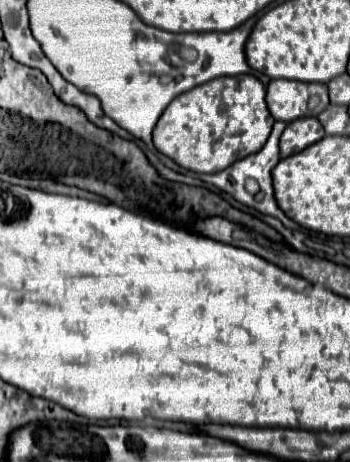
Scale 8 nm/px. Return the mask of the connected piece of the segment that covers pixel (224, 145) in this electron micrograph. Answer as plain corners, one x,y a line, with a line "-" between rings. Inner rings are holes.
250,73
218,77
198,85
192,91
178,95
178,99
166,107
154,129
154,145
184,169
194,173
218,173
234,161
260,151
266,143
274,117
270,115
264,97
264,85
-
222,103
226,105
226,113
220,113

